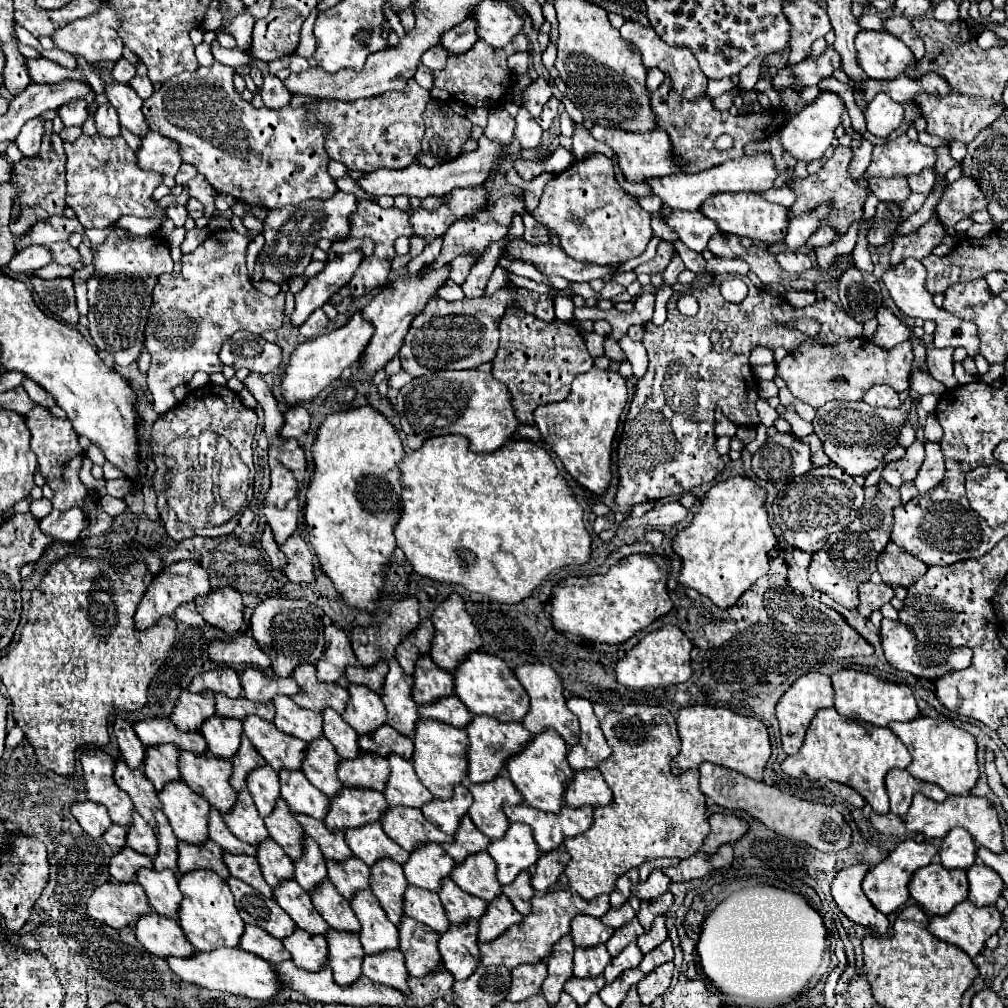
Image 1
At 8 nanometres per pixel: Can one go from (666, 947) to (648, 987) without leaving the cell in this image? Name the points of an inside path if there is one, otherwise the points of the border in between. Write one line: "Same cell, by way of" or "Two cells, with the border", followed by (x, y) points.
Two cells, with the border (645, 975), (648, 975), (648, 973), (652, 973), (652, 971), (654, 971), (656, 967), (660, 967), (660, 965), (663, 965), (664, 963), (673, 961)

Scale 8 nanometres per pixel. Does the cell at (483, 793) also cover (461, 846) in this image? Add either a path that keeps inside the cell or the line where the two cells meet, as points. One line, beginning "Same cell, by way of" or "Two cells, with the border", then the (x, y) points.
Two cells, with the border (468, 814), (470, 816), (470, 819), (474, 822), (474, 825), (476, 825), (476, 827), (482, 833), (484, 833), (484, 835), (490, 837), (491, 840)

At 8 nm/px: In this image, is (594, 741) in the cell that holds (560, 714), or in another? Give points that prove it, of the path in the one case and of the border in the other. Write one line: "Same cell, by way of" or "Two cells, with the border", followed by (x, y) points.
Two cells, with the border (567, 697), (568, 709), (570, 709), (570, 711), (577, 717), (581, 729), (580, 742), (577, 742), (577, 745), (570, 747)

